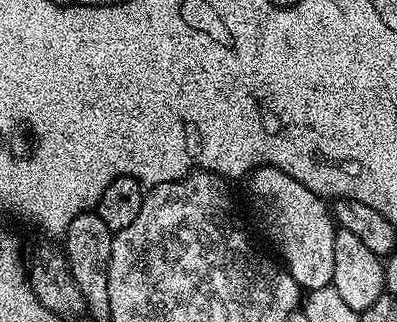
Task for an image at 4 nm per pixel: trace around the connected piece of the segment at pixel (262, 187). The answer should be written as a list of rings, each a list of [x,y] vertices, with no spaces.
[[[271,165],[255,169],[249,174],[249,181],[254,209],[259,219],[266,224],[267,235],[276,239],[276,245],[282,252],[281,264],[304,291],[331,285],[336,267],[338,234],[331,206],[323,198],[308,191],[304,183]]]

